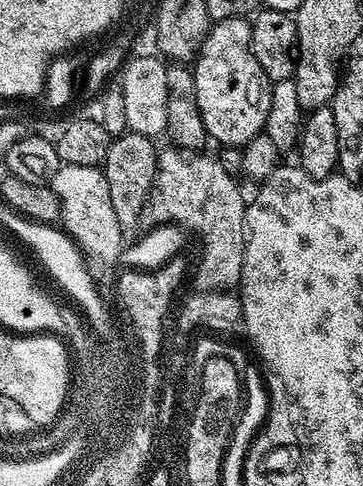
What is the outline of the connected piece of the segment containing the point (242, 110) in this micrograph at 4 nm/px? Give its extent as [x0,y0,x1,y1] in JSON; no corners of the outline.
[193,17,273,147]

